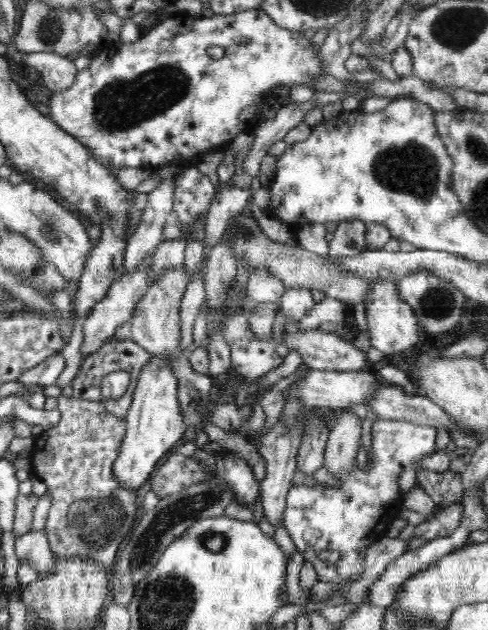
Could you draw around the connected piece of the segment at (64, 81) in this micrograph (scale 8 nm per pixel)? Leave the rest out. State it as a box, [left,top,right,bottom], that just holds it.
[22,52,78,92]

